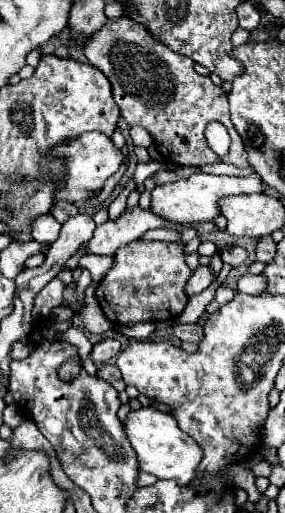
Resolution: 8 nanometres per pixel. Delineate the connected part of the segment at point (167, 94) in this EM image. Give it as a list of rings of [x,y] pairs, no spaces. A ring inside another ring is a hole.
[[[120,16],[120,18],[110,18],[106,20],[106,24],[92,34],[92,38],[86,40],[84,44],[84,54],[88,58],[88,62],[92,66],[96,66],[98,70],[102,70],[106,74],[106,78],[112,84],[112,92],[114,92],[114,100],[124,116],[124,120],[128,122],[128,126],[142,126],[150,132],[150,136],[154,138],[154,144],[158,148],[158,152],[162,154],[164,160],[174,162],[178,166],[202,166],[202,164],[212,164],[218,160],[224,160],[228,164],[234,164],[238,168],[248,168],[248,154],[244,150],[244,142],[238,136],[238,132],[234,130],[230,116],[228,116],[228,94],[222,90],[222,86],[216,86],[208,76],[200,76],[194,70],[194,60],[190,60],[184,54],[176,54],[170,48],[162,46],[160,42],[156,42],[150,32],[146,28],[142,28],[140,24],[136,24],[132,18],[128,16]],[[210,122],[220,122],[228,128],[228,134],[232,138],[230,150],[224,158],[220,158],[206,142],[204,130]]]

